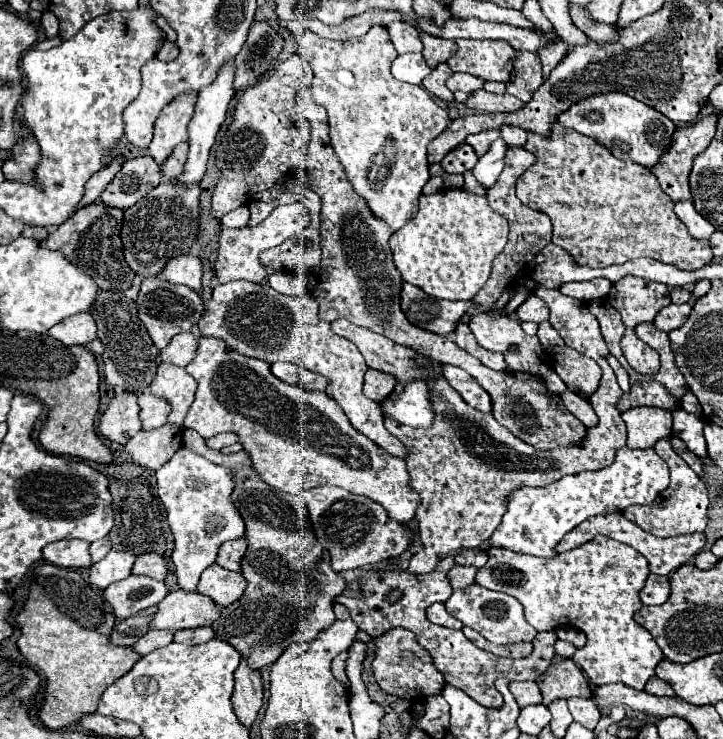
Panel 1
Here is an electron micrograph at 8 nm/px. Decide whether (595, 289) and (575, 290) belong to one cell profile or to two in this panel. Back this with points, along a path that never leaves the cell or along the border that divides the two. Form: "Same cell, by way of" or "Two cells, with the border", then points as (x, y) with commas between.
Same cell, by way of (585, 287)

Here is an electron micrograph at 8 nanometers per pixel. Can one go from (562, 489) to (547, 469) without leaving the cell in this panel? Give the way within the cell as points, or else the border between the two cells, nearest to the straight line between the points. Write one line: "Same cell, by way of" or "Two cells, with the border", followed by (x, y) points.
Two cells, with the border (514, 491), (514, 489), (519, 489), (523, 486), (545, 487), (566, 475), (576, 475), (576, 473), (582, 473), (582, 471), (597, 470)

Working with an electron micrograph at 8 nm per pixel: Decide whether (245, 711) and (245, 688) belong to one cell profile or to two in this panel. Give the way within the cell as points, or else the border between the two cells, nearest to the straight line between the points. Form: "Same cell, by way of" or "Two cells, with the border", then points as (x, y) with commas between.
Same cell, by way of (249, 712)

